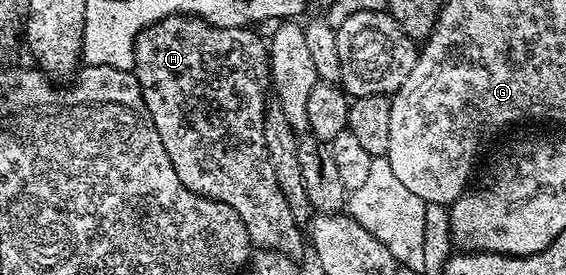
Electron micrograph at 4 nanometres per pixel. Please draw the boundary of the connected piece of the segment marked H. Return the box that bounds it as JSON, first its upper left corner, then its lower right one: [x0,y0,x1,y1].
[133,16,306,259]

